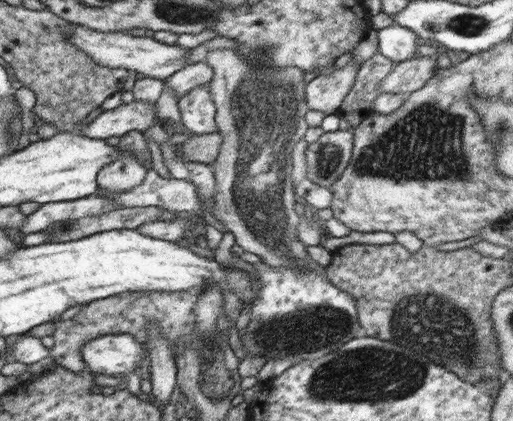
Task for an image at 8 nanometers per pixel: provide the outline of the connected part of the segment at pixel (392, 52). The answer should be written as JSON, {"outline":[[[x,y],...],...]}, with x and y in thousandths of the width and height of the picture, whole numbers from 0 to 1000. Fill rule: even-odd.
{"outline":[[[782,59],[754,62],[733,71],[733,126],[752,133],[768,152],[803,138],[809,119],[811,81]]]}

